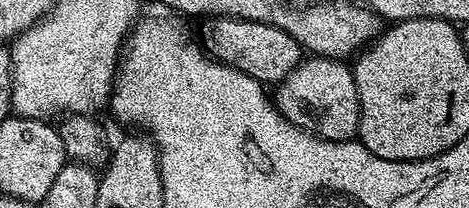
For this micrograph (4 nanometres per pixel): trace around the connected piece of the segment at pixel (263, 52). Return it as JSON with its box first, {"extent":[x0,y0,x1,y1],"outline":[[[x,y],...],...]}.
{"extent":[206,16,305,86],"outline":[[[221,16],[210,24],[206,44],[210,55],[230,68],[240,68],[264,86],[277,86],[305,59],[305,49],[289,33],[272,24],[238,20],[236,16]]]}

